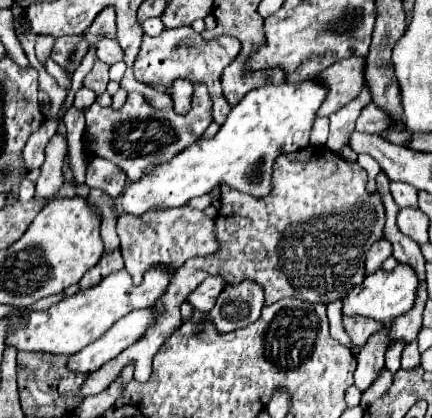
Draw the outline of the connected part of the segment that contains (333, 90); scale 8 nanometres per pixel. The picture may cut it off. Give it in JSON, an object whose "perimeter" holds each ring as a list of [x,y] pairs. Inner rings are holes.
{"perimeter":[[[346,57],[324,69],[318,79],[328,83],[328,97],[320,107],[318,117],[328,117],[352,99],[356,99],[366,83],[366,57]]]}

